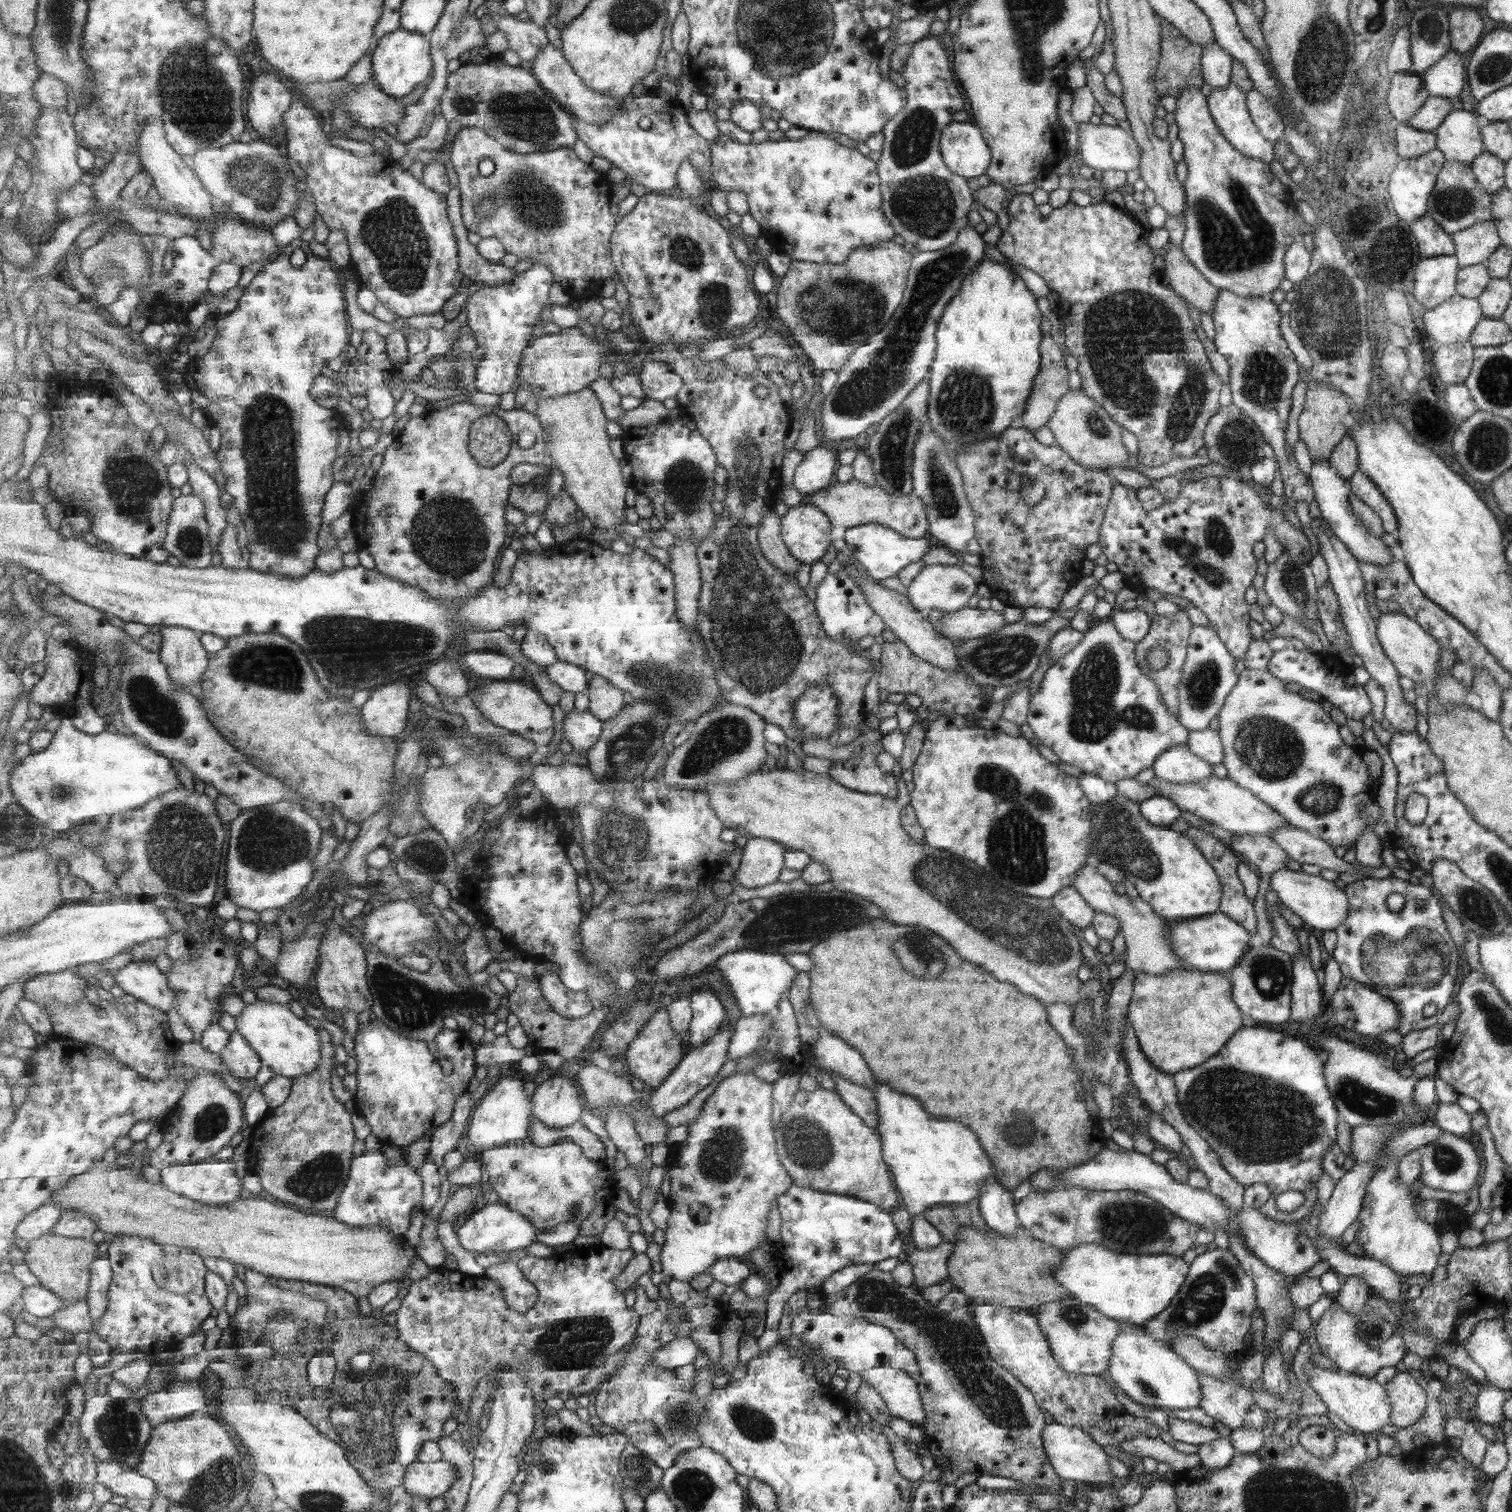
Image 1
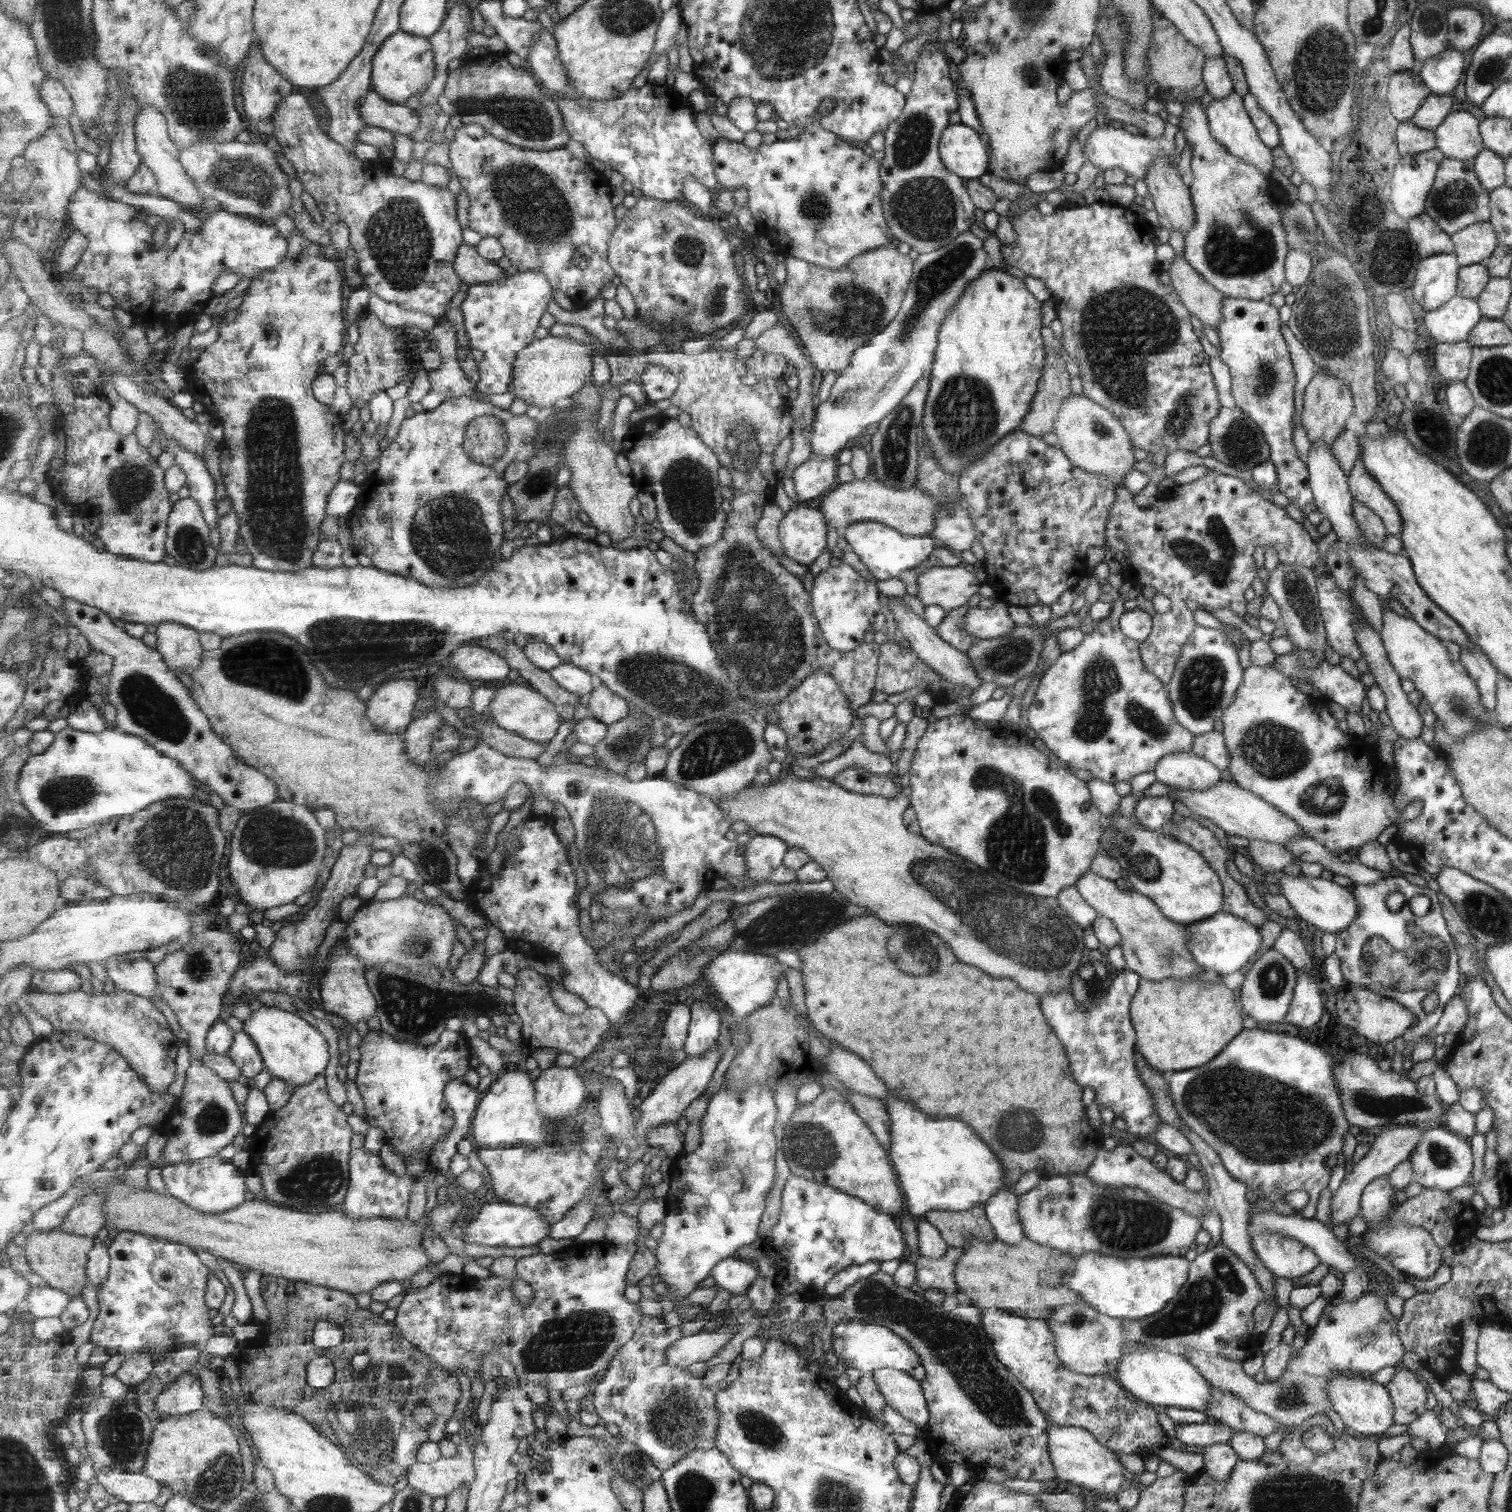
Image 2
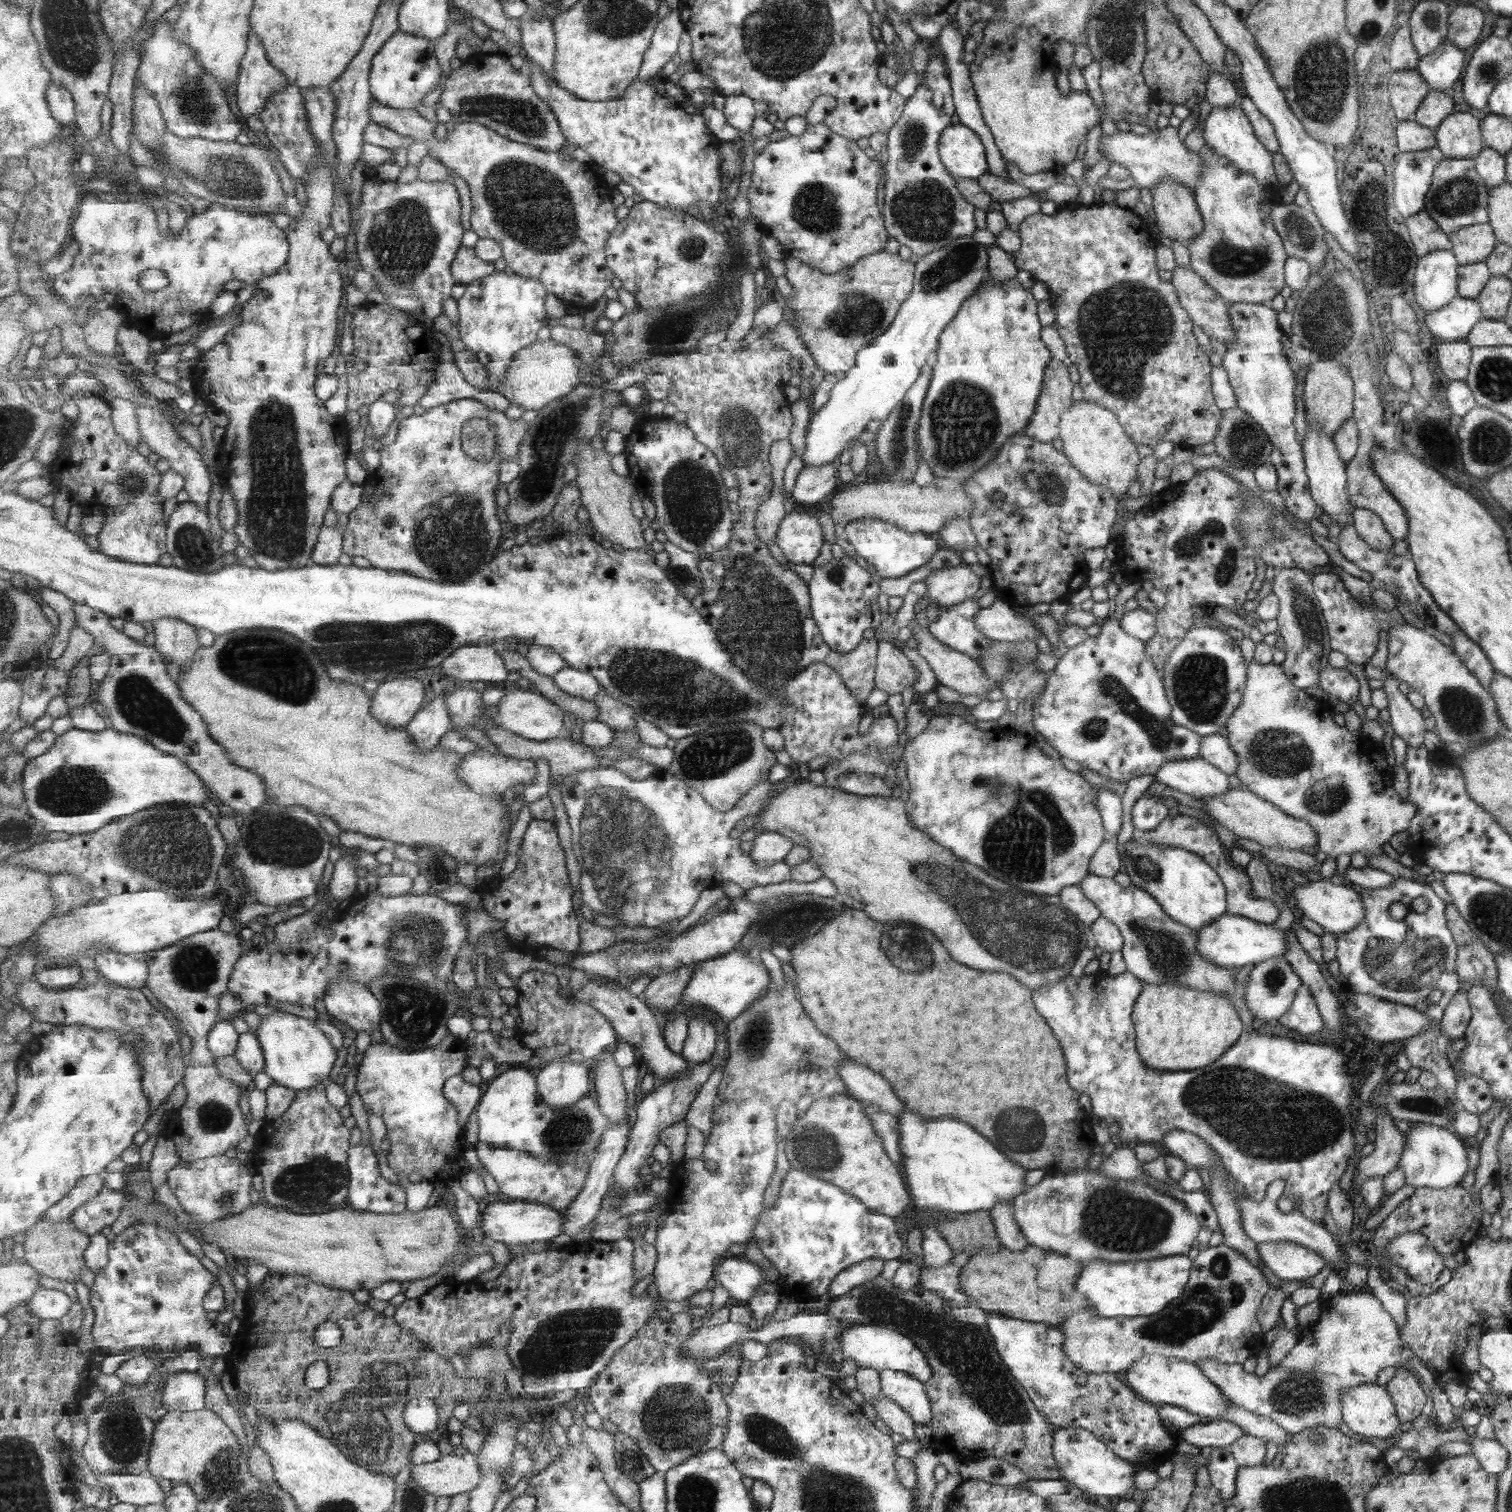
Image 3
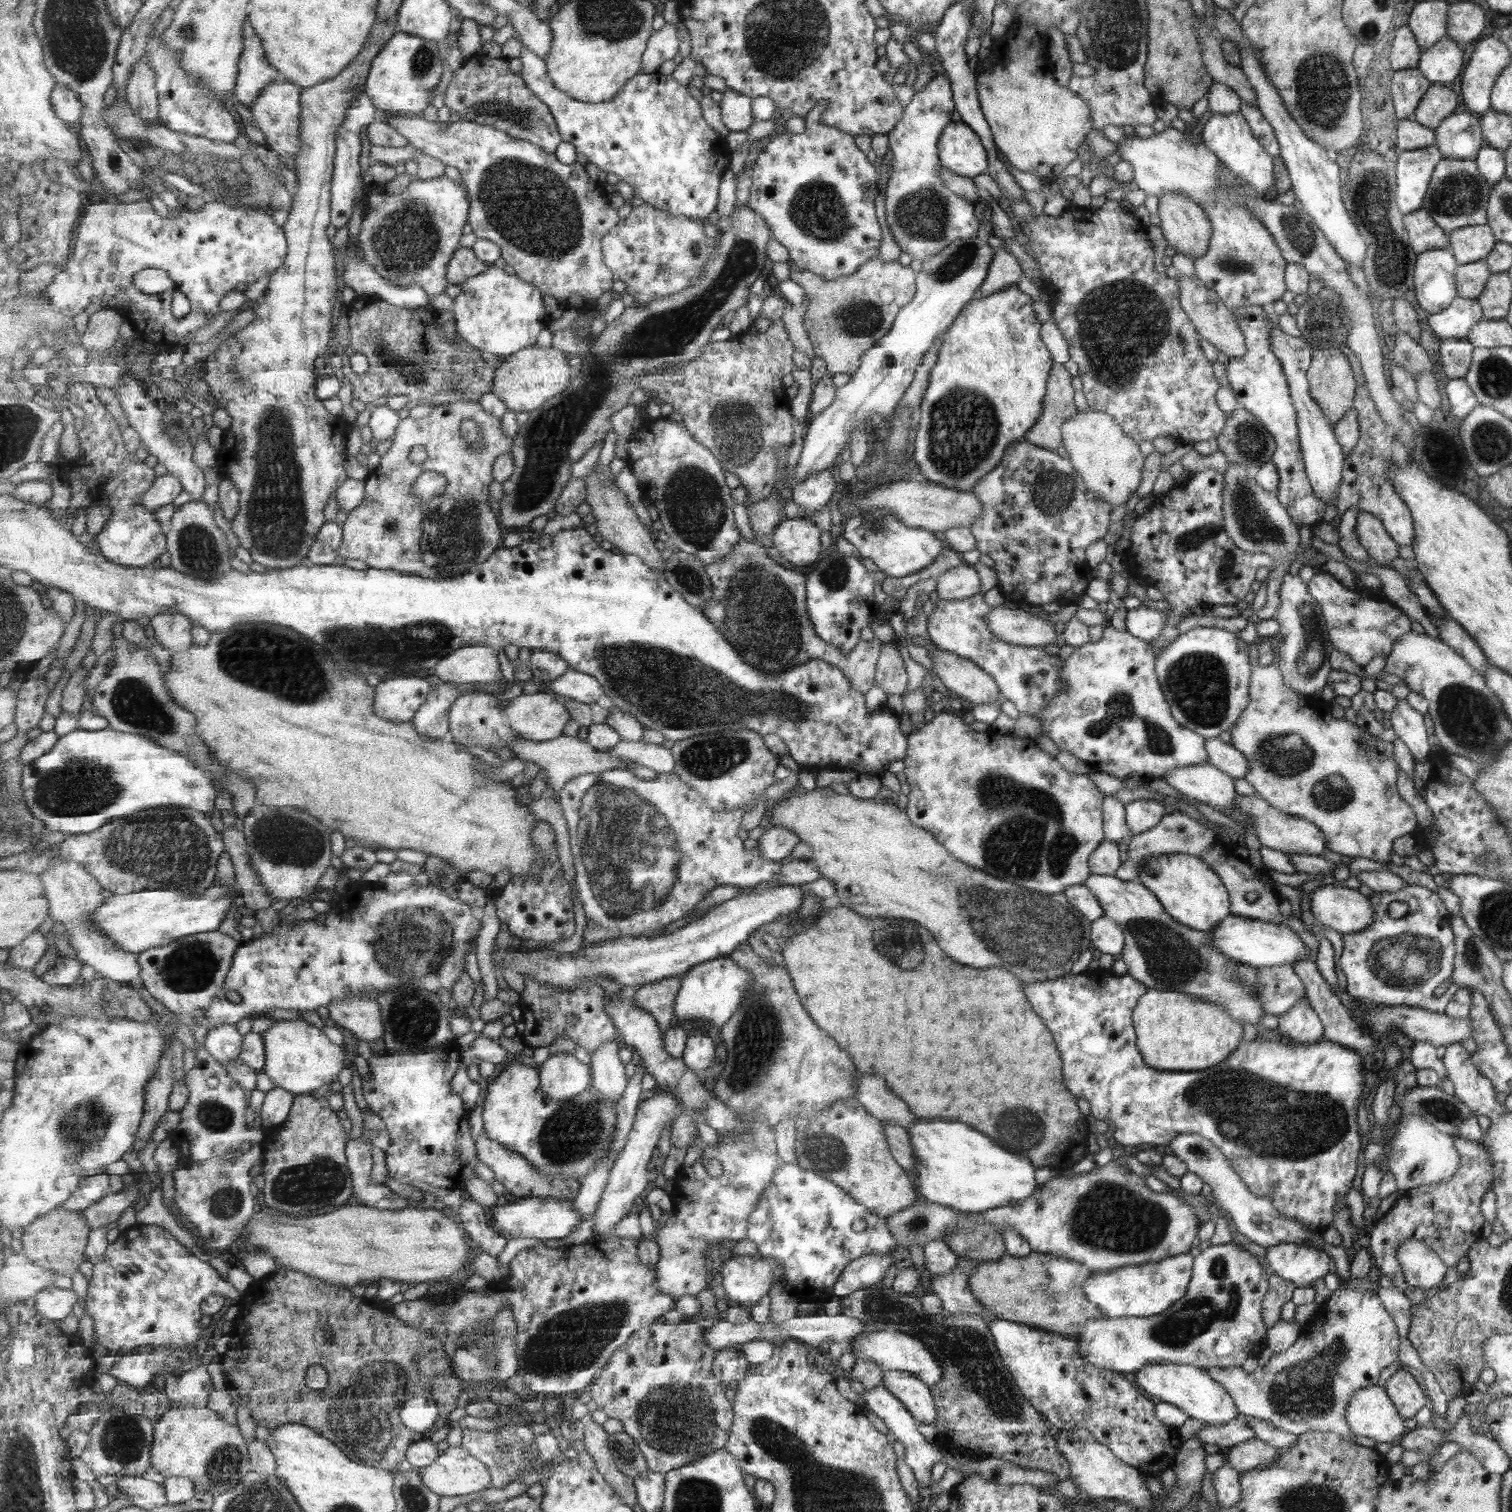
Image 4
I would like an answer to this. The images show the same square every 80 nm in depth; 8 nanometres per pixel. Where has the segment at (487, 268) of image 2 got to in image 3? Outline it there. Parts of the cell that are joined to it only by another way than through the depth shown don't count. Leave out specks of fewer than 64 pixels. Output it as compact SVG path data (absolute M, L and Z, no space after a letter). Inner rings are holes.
M463 246L455 258L452 271L457 282L467 286L493 274L496 270L495 264L479 258L474 248Z

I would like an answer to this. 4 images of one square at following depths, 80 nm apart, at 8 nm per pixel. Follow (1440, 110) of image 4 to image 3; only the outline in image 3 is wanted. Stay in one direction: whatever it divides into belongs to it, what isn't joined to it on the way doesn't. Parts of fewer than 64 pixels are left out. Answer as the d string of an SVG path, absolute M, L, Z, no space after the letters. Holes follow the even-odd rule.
M1429 90L1415 113L1414 121L1434 130L1451 113L1453 113L1453 100L1445 92Z

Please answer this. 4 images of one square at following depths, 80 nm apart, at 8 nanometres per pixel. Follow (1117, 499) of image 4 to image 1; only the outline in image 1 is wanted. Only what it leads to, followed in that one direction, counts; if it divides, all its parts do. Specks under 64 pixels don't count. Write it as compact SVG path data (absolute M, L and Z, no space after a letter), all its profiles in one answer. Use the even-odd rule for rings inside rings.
M1069 389L1061 396L1050 416L1047 428L1052 432L1053 444L1063 449L1075 462L1086 469L1106 470L1111 467L1125 466L1127 453L1121 444L1121 425L1110 419L1102 406L1082 390Z

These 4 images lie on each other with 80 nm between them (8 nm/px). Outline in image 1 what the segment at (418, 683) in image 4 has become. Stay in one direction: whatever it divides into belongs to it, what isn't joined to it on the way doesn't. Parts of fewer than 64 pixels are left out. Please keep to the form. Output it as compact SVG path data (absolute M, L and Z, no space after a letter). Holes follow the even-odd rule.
M392 683L372 690L368 701L361 707L363 725L369 737L396 737L405 732L409 722L409 700L411 690L404 683Z

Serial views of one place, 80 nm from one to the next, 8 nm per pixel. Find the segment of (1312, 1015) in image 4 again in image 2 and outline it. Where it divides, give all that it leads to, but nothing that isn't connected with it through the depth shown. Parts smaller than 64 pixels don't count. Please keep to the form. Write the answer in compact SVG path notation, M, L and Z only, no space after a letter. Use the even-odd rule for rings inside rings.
M1305 971L1296 972L1297 982L1290 1000L1290 1008L1282 1022L1288 1022L1299 1028L1315 1024L1323 1012L1322 996L1319 994L1316 980Z

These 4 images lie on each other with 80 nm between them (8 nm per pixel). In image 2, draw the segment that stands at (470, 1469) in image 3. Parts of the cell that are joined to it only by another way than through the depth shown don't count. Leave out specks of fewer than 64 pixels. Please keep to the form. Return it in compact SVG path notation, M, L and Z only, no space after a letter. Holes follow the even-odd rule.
M467 1440L460 1441L460 1453L431 1463L417 1462L408 1468L408 1484L429 1497L443 1498L458 1488L471 1486L476 1477L474 1450Z

